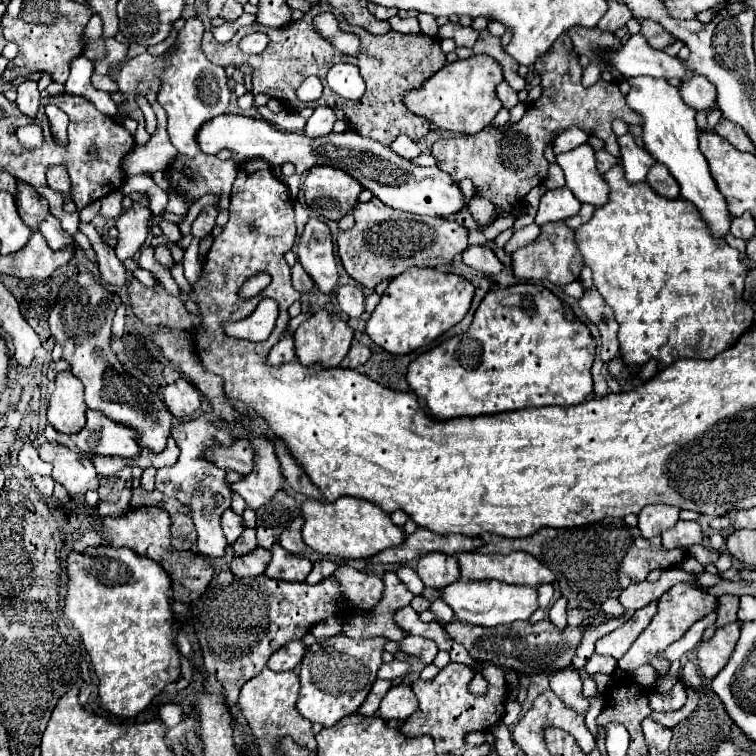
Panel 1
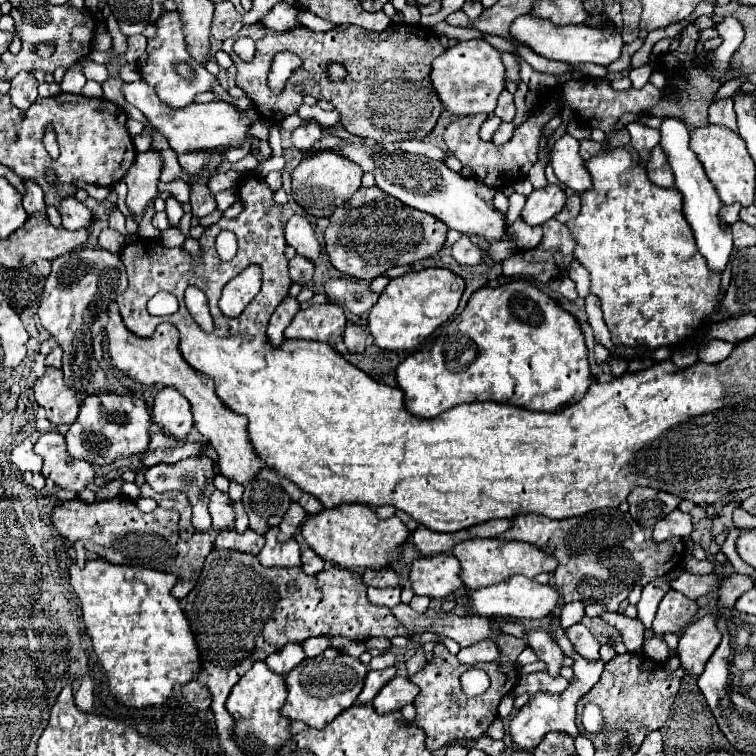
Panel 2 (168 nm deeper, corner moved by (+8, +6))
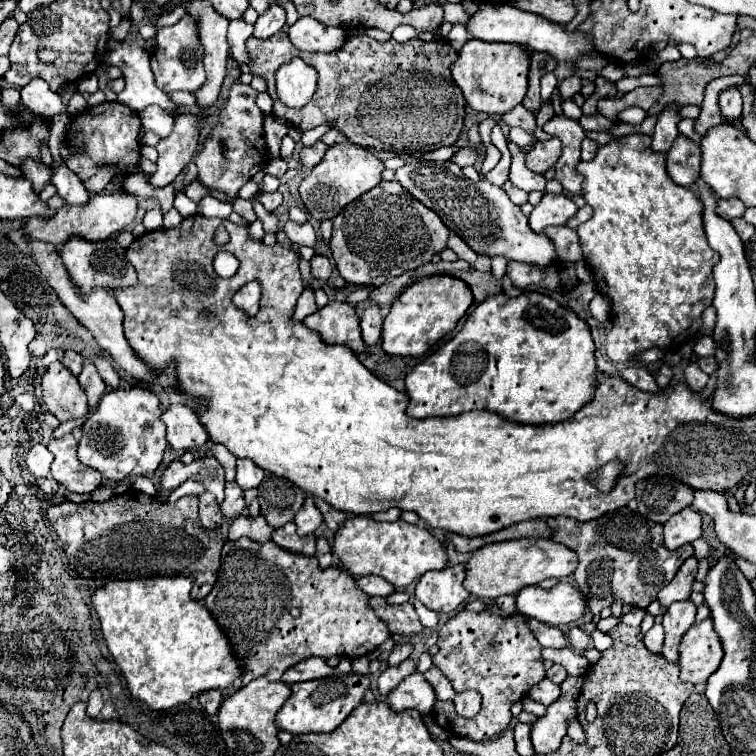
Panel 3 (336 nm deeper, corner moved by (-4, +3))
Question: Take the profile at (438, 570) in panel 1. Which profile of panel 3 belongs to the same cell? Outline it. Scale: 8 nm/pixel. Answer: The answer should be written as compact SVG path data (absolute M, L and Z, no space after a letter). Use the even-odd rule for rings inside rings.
M450 565L442 571L428 571L416 585L416 599L436 613L450 613L464 605L470 597L462 581L464 565Z

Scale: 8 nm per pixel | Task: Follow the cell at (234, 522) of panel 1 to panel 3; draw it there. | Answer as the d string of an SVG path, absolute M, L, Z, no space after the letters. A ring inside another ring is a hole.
M232 481L232 483L226 483L226 499L222 501L222 513L224 517L228 519L234 519L238 515L244 513L244 493L242 489Z

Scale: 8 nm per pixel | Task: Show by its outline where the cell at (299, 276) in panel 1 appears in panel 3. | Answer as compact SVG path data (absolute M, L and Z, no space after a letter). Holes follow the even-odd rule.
M324 255L312 257L310 265L312 265L312 275L314 275L316 279L328 279L330 273L332 273L332 265L330 265L328 257L324 257Z

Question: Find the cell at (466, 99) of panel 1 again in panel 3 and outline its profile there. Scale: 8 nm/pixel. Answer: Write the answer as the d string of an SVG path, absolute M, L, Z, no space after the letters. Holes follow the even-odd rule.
M466 41L452 65L452 77L464 93L464 99L474 111L484 111L488 115L508 113L522 103L528 89L528 69L530 53L524 45L516 43L486 43L486 41Z

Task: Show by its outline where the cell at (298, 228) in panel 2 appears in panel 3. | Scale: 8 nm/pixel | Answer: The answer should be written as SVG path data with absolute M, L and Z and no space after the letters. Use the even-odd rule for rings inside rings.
M286 221L284 223L284 233L290 239L290 243L298 243L298 245L308 245L308 247L316 247L316 233L312 229L310 223L296 223L296 221Z

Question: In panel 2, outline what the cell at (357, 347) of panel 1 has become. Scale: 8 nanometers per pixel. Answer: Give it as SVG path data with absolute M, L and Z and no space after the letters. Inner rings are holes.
M348 322L346 330L344 330L344 344L346 344L348 352L364 352L366 336L368 336L368 332L362 330L362 326Z

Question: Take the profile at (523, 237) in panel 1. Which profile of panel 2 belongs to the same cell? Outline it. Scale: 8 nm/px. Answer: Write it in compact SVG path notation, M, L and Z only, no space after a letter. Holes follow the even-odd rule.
M522 218L516 220L512 226L508 226L506 232L512 236L516 248L520 248L520 250L534 248L542 238L542 228L540 226L530 226Z

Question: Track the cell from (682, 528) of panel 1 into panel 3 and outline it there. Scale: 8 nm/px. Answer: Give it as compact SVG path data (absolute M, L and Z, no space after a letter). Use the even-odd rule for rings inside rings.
M686 507L674 513L664 523L664 545L666 549L678 549L684 543L692 543L702 535L702 519L700 513Z

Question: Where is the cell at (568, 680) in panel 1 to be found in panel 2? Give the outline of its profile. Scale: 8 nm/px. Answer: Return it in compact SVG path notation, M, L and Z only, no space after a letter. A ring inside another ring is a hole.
M532 630L528 634L528 644L530 644L530 648L534 648L538 660L542 660L546 664L546 672L550 676L558 678L560 676L560 670L562 670L564 652L554 642L554 638L546 630Z

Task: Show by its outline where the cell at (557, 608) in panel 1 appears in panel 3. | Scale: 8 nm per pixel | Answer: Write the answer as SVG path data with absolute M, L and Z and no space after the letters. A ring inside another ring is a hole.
M566 677L560 685L562 695L548 705L546 715L540 717L530 733L534 751L538 755L548 755L558 751L562 737L566 735L566 723L576 717L576 697L580 695L580 685L584 677Z

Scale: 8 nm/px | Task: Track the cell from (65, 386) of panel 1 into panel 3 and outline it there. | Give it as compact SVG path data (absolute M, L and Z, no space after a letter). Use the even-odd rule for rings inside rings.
M60 361L52 363L42 375L42 397L58 421L84 417L88 411L84 389Z

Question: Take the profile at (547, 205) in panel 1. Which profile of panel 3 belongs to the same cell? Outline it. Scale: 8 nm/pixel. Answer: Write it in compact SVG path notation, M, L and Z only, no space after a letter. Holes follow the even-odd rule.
M546 193L542 201L534 207L534 211L528 217L530 229L534 233L542 233L550 225L566 225L566 221L578 211L574 201L568 195L554 195Z

